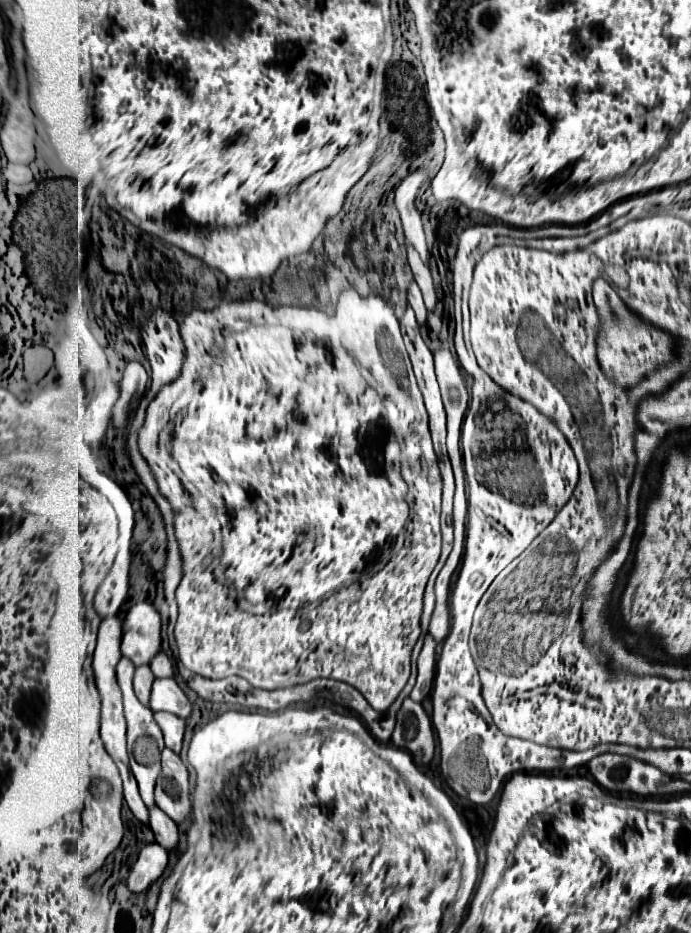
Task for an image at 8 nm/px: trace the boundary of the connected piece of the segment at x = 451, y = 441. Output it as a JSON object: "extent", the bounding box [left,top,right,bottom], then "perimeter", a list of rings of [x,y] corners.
{"extent":[435,349,469,467],"perimeter":[[[447,349],[435,351],[435,373],[437,381],[441,387],[441,397],[447,413],[447,449],[449,449],[449,459],[453,467],[463,467],[461,459],[461,423],[463,415],[467,411],[467,401],[469,393],[465,389],[459,363],[455,361],[453,353]]]}

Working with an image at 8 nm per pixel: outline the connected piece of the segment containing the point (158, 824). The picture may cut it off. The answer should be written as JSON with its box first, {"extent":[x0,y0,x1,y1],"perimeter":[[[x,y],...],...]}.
{"extent":[149,807,179,851],"perimeter":[[[151,807],[151,821],[149,821],[153,833],[155,833],[155,841],[165,847],[167,851],[175,849],[179,845],[179,829],[177,823],[167,817],[159,807]]]}

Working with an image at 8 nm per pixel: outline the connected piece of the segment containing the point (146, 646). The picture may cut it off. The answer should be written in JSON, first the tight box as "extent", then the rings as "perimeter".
{"extent":[121,603,161,667],"perimeter":[[[137,603],[123,621],[121,653],[137,667],[149,663],[161,651],[161,617],[149,603]]]}

